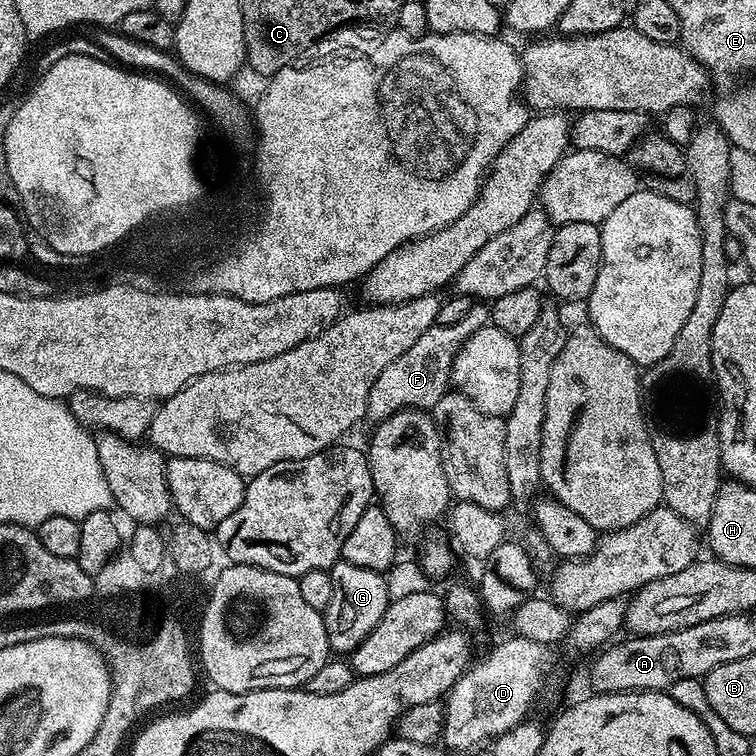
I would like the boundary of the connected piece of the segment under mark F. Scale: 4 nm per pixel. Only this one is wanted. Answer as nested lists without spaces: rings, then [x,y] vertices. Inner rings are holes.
[[[473,303],[468,316],[456,324],[433,324],[406,354],[398,354],[374,382],[368,399],[367,419],[379,422],[390,418],[395,412],[405,410],[432,410],[437,402],[449,391],[452,367],[458,350],[479,329],[490,320],[490,308],[487,303]]]

